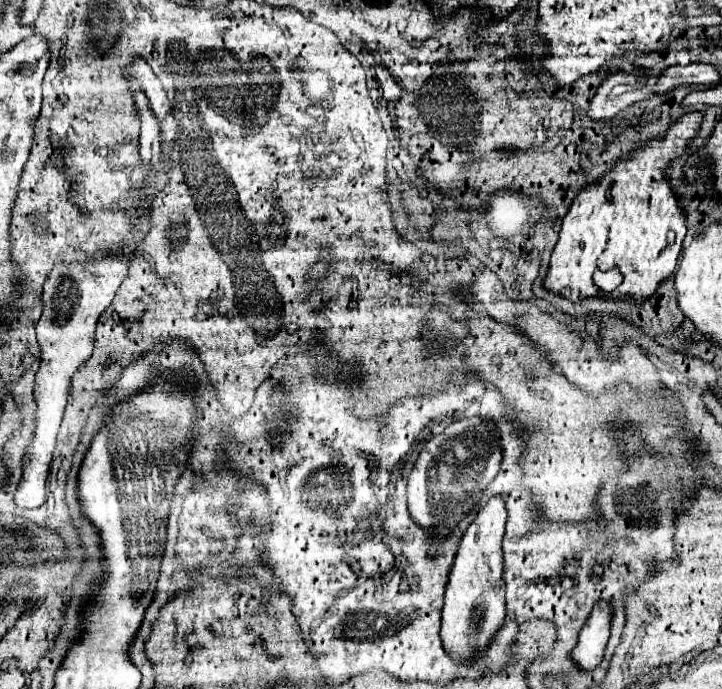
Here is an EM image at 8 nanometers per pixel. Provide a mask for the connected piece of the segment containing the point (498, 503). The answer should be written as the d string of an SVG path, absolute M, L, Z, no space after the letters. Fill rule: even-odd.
M495 497L487 507L479 511L473 523L467 527L445 591L441 639L445 651L455 661L467 661L471 655L483 653L505 619L505 591L503 591L503 551L501 539L505 533L505 503Z

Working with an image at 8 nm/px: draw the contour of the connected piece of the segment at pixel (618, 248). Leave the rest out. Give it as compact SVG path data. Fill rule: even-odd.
M701 113L683 115L669 127L665 139L649 141L643 149L635 151L631 159L619 161L599 183L579 193L579 199L575 199L563 219L559 241L551 253L549 269L543 279L547 291L575 303L585 297L601 297L593 285L593 273L617 267L623 273L623 281L609 295L611 299L643 303L655 295L657 287L675 271L687 233L683 209L665 179L665 169L699 131L701 119ZM669 229L677 235L671 247L667 247Z

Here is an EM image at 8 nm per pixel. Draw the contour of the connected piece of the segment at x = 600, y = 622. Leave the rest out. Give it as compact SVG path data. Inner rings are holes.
M597 603L595 611L591 613L591 619L579 633L579 643L573 651L573 659L583 669L595 669L605 653L605 645L609 639L609 627L611 627L611 607L607 603Z

